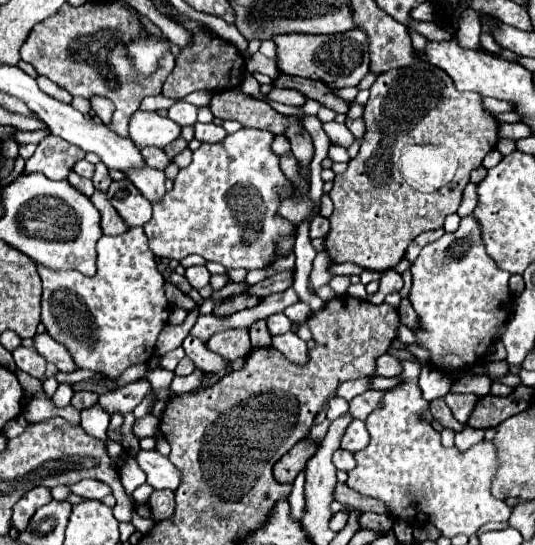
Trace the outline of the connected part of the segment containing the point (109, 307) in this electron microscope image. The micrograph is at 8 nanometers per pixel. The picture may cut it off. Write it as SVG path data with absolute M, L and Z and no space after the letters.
M143 227L125 231L123 235L103 235L97 241L97 273L85 277L77 271L53 271L37 265L43 281L41 323L47 333L61 343L73 357L77 369L91 369L107 379L117 379L125 369L147 363L155 353L155 343L169 317L169 301L165 297L165 279L157 269L155 255L147 247Z

